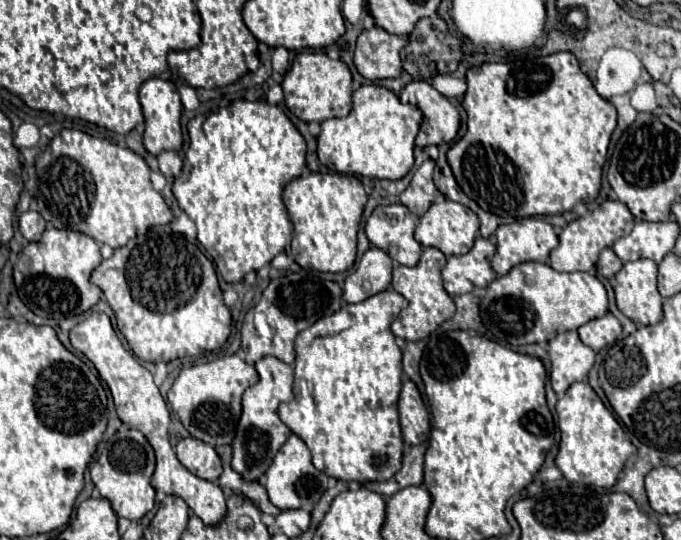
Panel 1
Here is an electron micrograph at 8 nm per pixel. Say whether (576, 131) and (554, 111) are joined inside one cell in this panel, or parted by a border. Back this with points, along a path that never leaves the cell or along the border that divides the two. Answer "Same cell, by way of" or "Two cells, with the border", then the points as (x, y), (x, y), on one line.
Same cell, by way of (567, 120)

